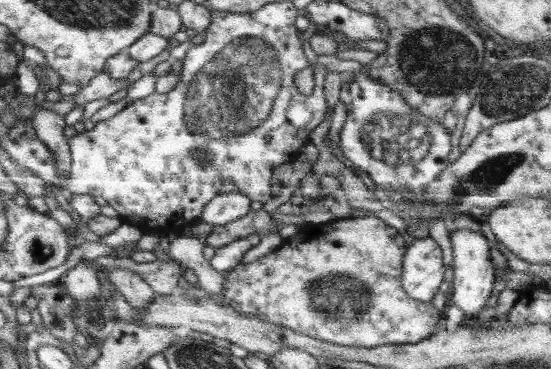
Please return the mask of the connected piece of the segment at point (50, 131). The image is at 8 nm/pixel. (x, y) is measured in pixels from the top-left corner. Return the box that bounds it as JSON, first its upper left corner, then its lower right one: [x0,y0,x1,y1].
[32,110,74,176]

